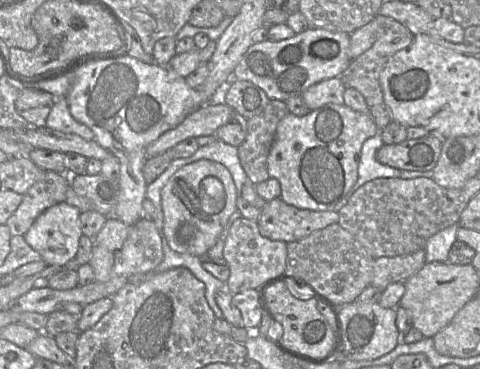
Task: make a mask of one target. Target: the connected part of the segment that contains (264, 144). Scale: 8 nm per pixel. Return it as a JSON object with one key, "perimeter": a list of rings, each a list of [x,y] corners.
{"perimeter":[[[270,99],[264,111],[248,120],[247,136],[238,147],[241,165],[256,185],[270,178],[268,156],[279,122],[290,113],[283,101]]]}

